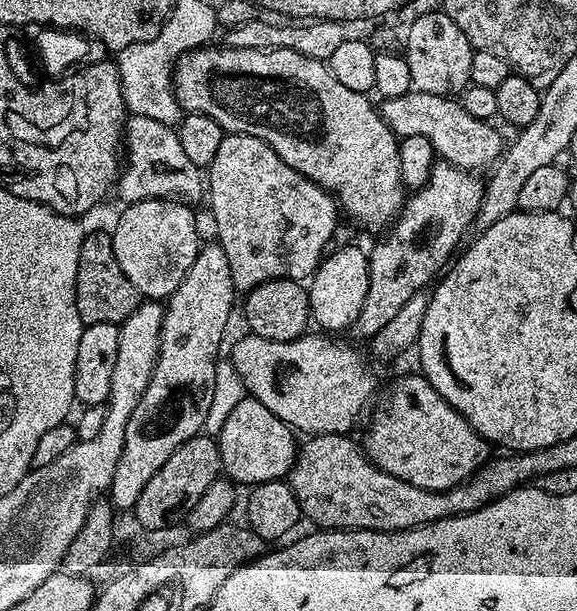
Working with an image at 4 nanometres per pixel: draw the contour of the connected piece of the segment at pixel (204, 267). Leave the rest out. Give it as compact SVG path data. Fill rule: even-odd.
M216 241L206 242L197 252L179 289L175 289L175 293L167 300L157 368L153 371L143 397L135 405L131 421L127 421L123 453L119 457L119 465L115 465L113 480L107 492L108 502L118 512L132 512L139 501L139 493L143 493L143 485L147 485L147 481L151 481L151 477L163 469L167 457L171 457L179 445L204 432L214 394L215 369L221 355L224 329L235 315L233 295L235 288L231 265L221 244ZM168 403L173 406L173 423L163 424L158 431L141 431Z

